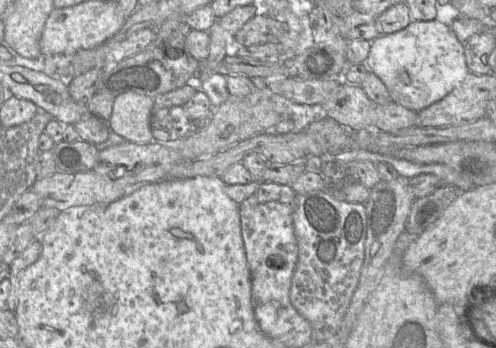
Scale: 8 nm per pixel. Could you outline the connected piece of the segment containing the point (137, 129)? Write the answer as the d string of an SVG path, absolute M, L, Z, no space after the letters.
M134 92L115 97L113 111L107 125L125 140L148 144L154 141L151 131L153 98Z

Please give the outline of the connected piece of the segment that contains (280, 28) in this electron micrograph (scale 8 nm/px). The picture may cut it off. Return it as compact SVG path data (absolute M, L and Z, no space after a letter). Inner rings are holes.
M256 14L233 37L233 47L248 47L265 43L278 43L287 31L287 25L268 14Z

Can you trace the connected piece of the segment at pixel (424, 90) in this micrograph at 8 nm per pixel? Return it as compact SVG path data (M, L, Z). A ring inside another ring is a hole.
M436 19L412 21L400 31L379 35L371 41L365 64L385 84L391 101L417 113L448 95L470 73L464 44L450 26ZM404 71L410 75L409 84L400 80Z

